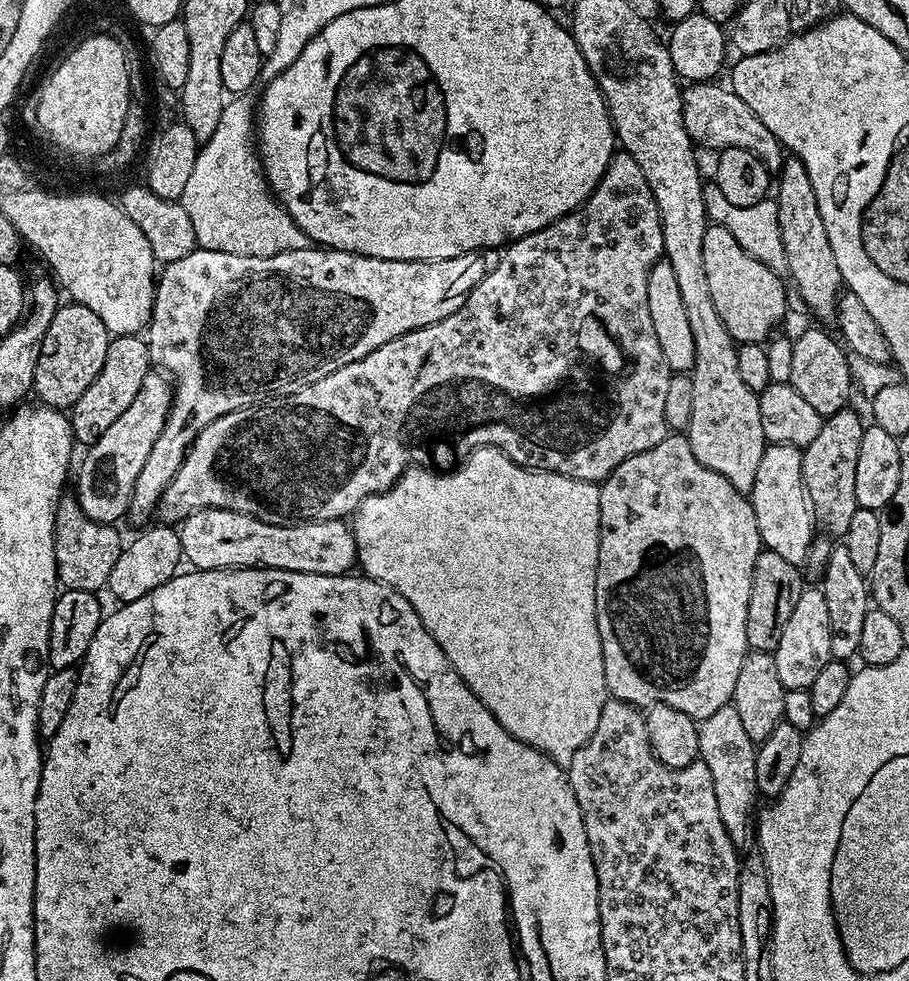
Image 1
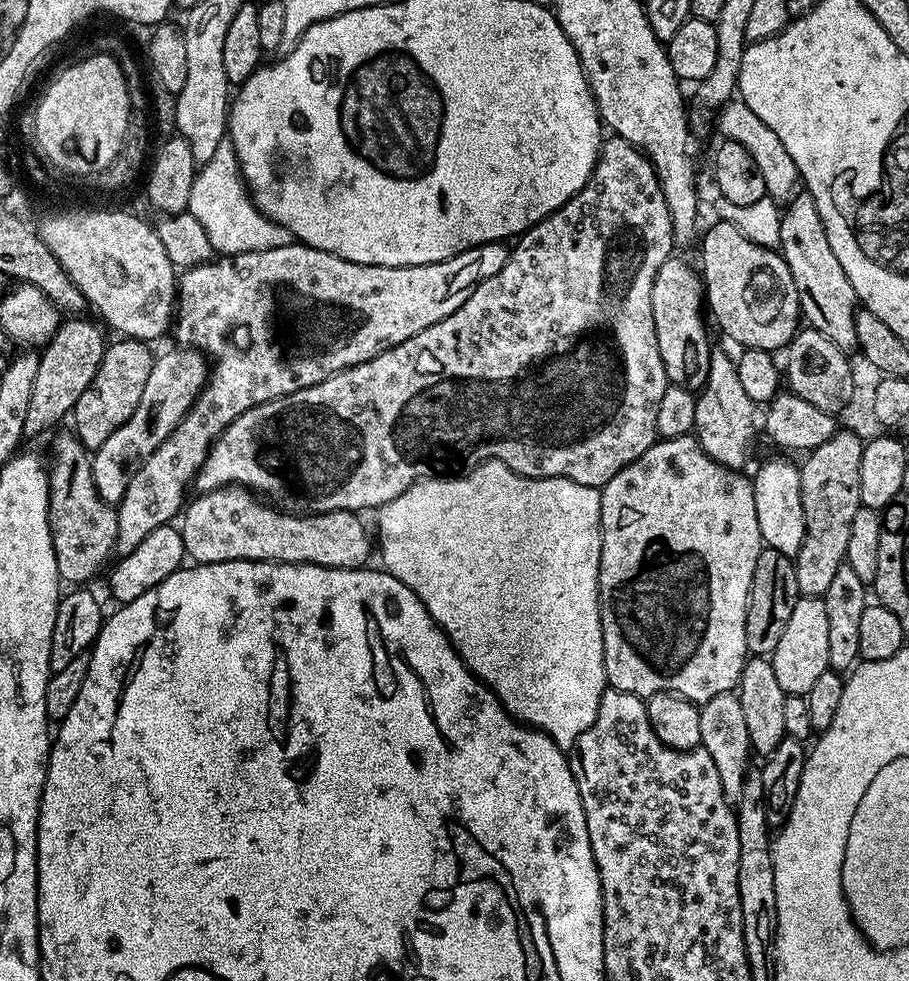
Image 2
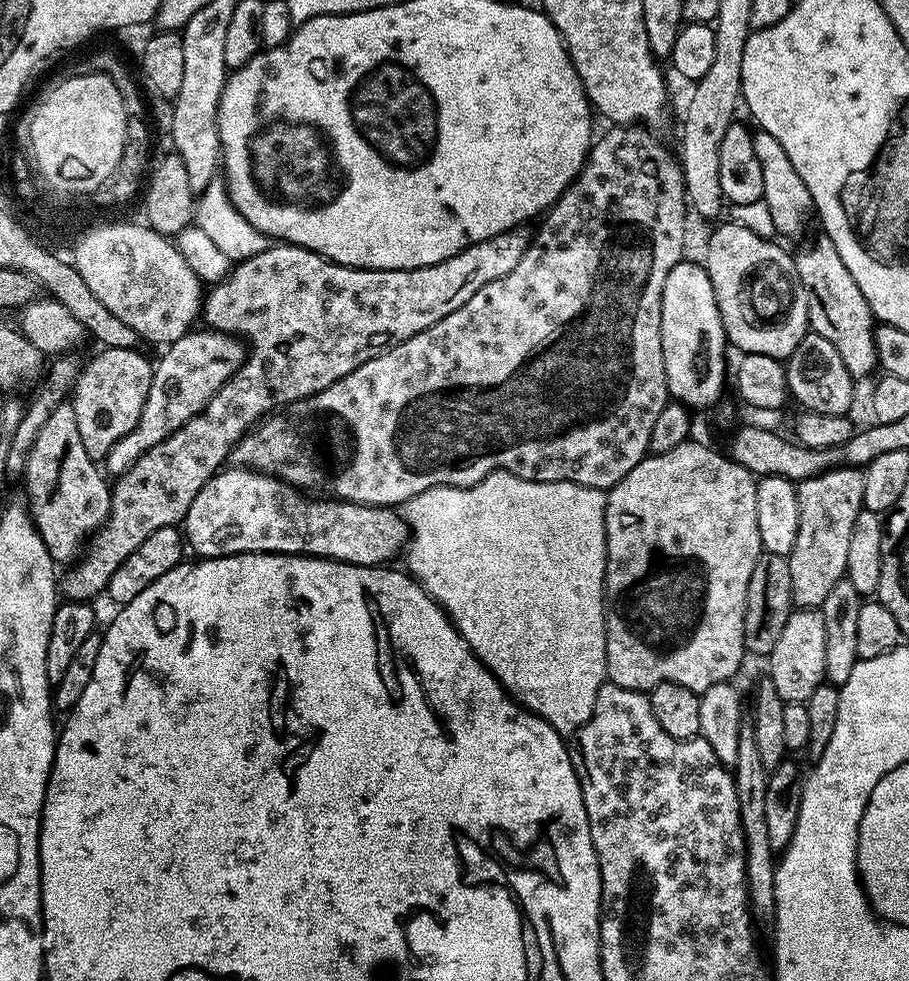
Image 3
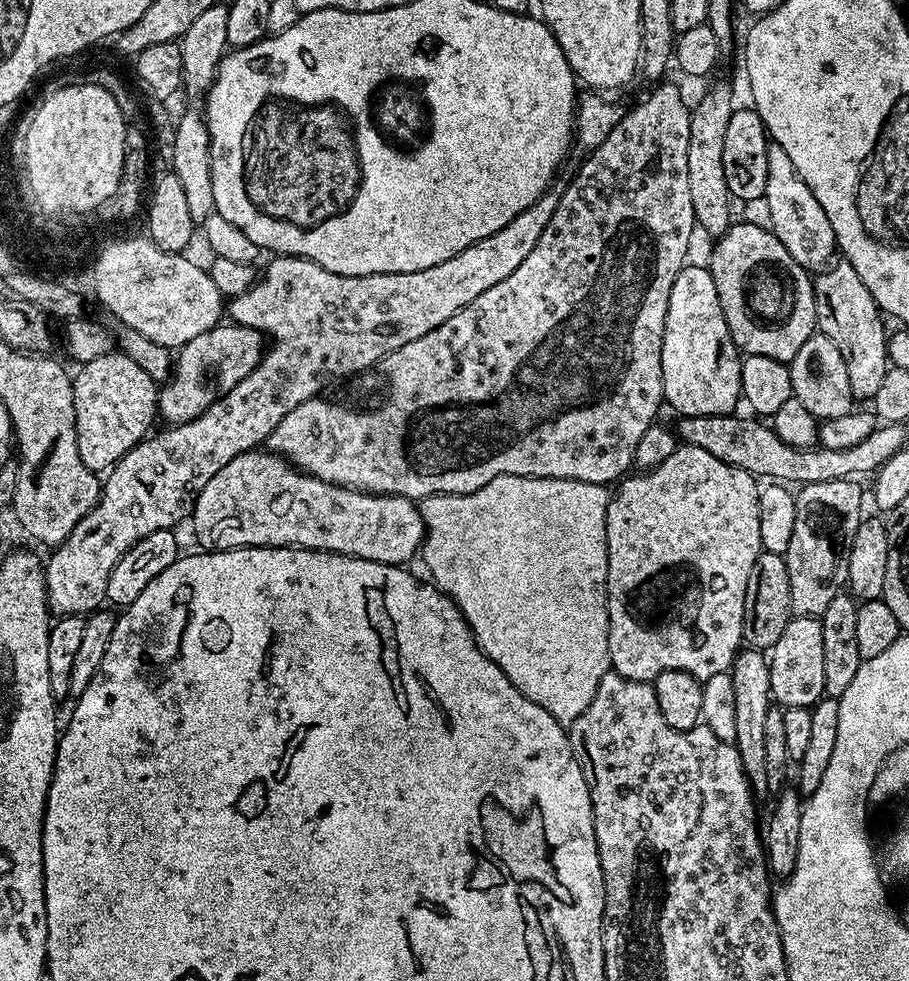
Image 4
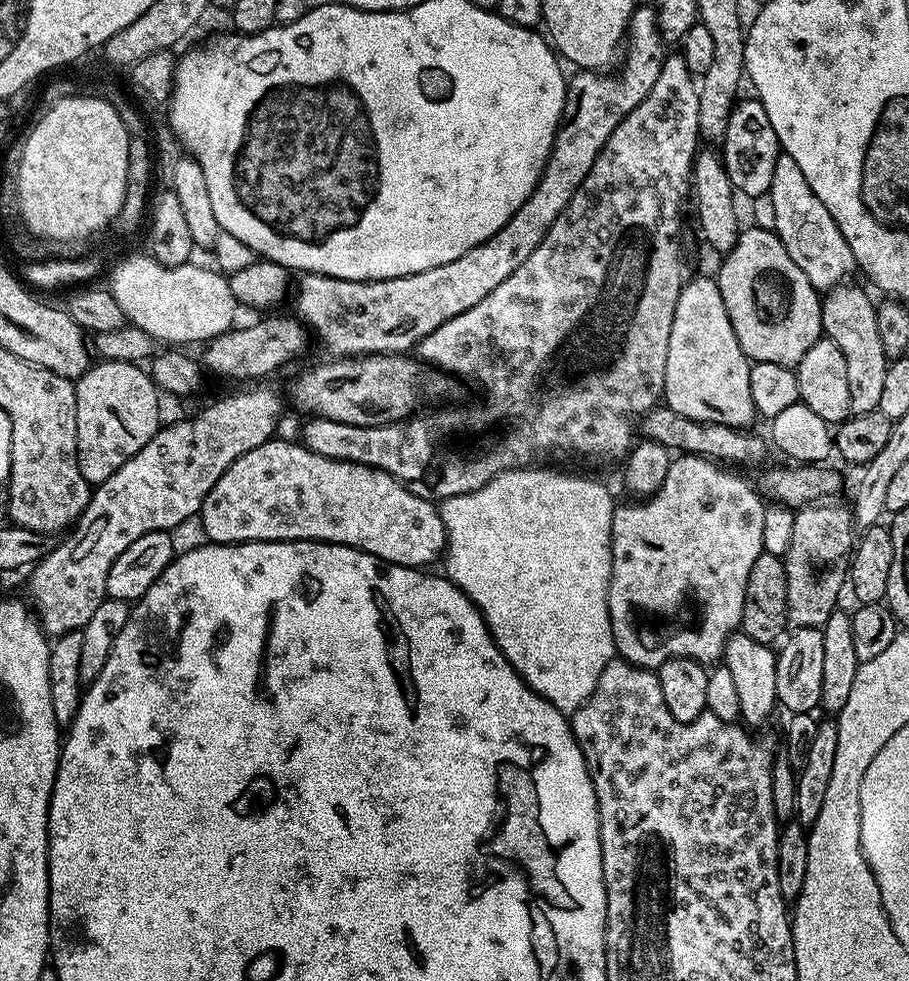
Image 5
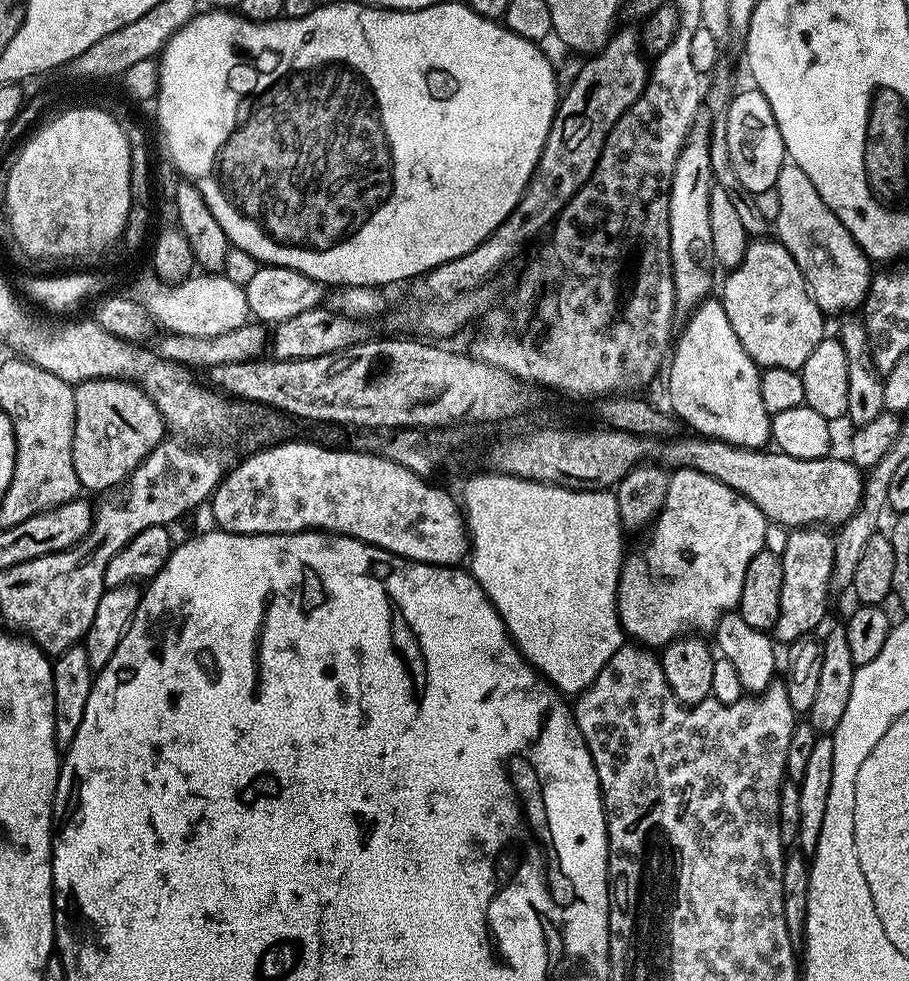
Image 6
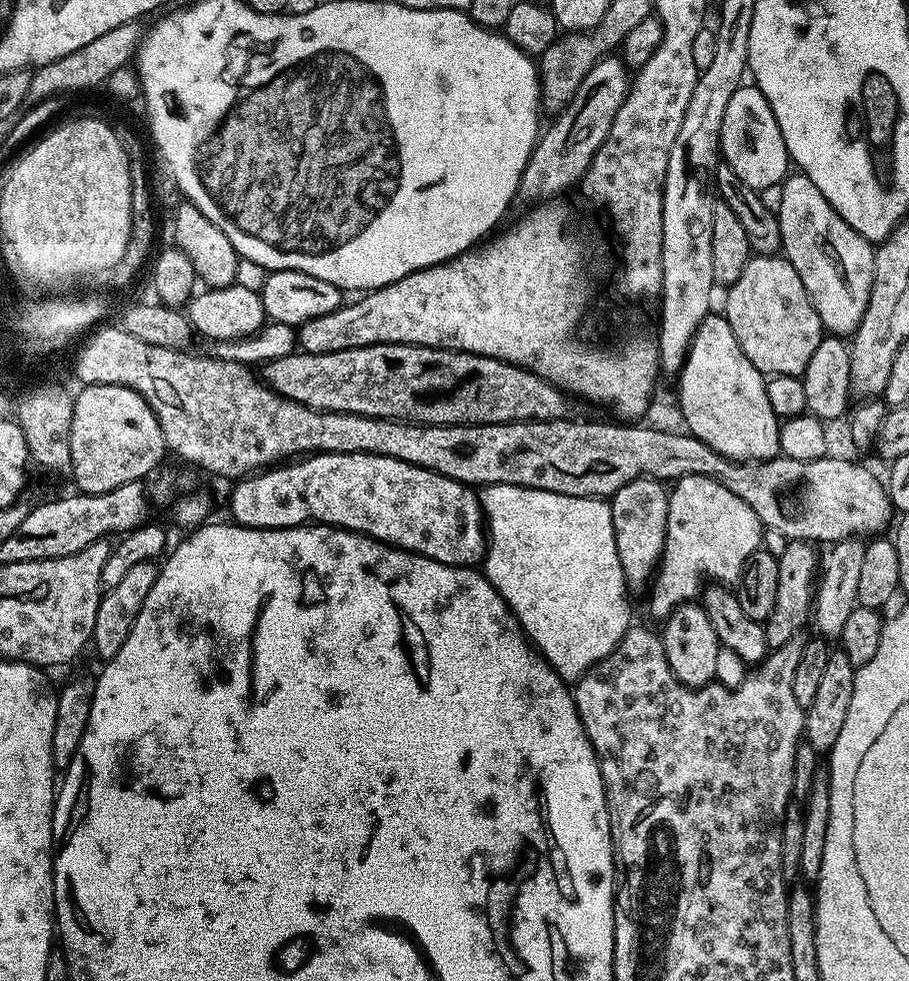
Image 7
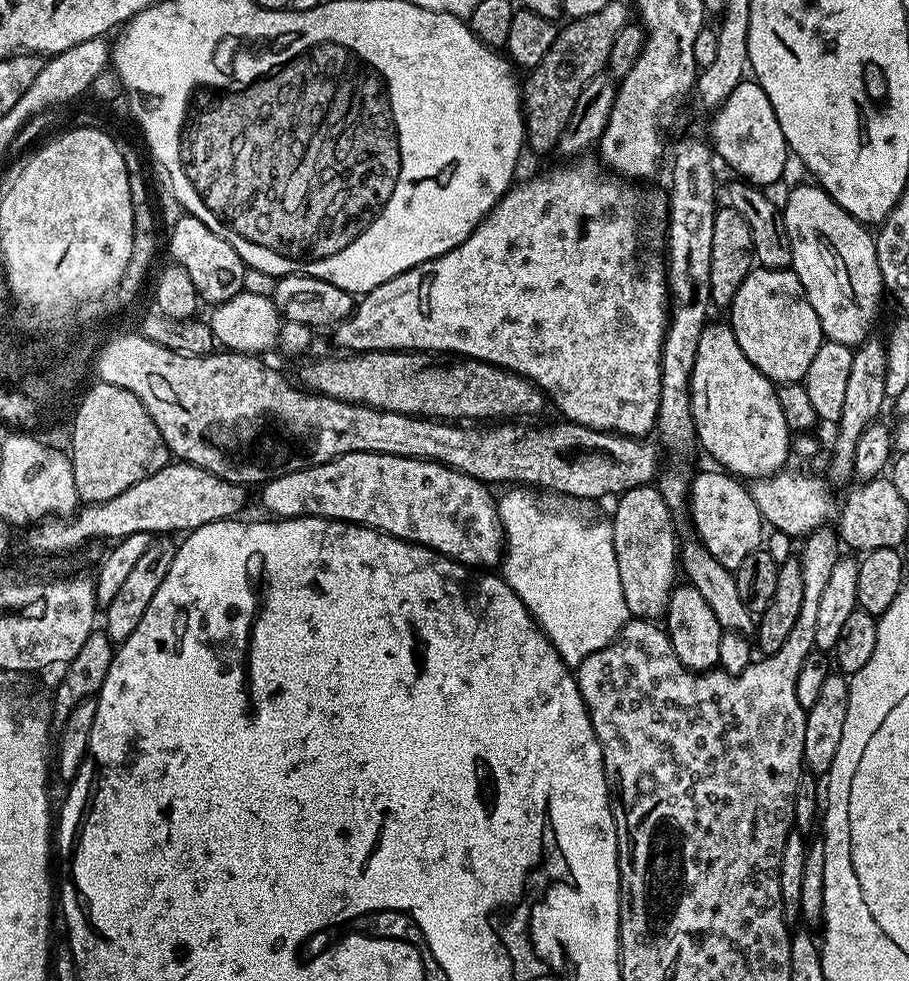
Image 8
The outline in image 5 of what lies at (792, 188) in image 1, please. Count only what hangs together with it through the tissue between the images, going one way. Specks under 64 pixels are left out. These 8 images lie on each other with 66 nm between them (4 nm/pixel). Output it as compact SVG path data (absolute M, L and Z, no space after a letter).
M845 282L827 289L823 293L822 310L823 335L842 350L846 358L846 379L850 389L850 410L852 416L861 416L877 411L882 402L882 389L886 383L886 370L890 358L884 353L882 340L878 338L876 304L858 285Z

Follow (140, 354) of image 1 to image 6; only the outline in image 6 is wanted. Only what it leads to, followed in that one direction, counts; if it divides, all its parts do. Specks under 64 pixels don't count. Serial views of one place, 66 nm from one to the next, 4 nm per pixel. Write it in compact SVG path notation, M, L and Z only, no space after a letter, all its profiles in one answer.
M87 380L75 389L74 474L78 474L81 489L107 493L123 485L150 450L165 439L166 425L154 402L133 381Z

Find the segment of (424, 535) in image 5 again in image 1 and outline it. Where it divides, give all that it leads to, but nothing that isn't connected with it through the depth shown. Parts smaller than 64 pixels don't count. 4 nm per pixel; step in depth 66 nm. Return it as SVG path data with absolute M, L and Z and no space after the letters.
M225 508L192 512L178 528L184 560L193 569L277 568L302 574L342 576L356 564L356 540L344 520L305 520L298 524L267 524Z

